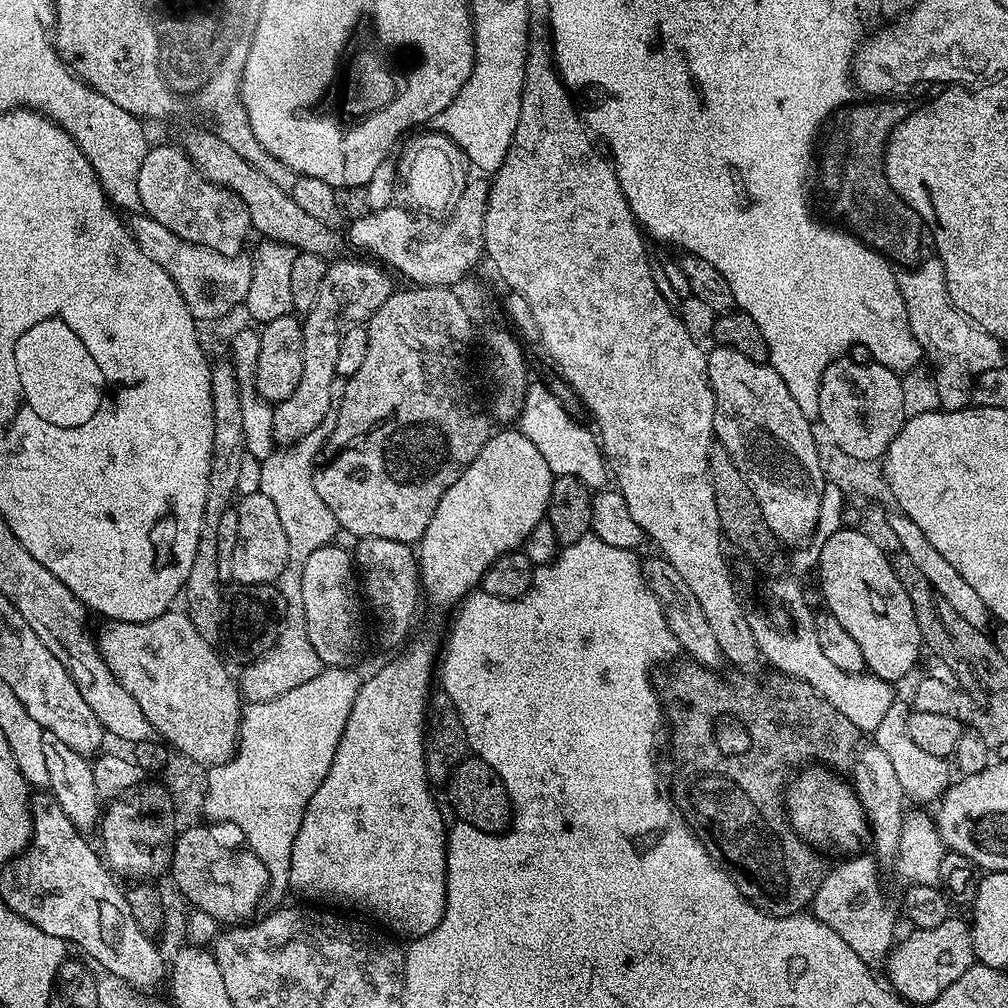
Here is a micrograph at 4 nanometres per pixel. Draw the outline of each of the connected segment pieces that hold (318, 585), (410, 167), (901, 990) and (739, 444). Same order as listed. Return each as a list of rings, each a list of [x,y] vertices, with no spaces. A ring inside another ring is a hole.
[[[331,543],[314,550],[314,554],[306,560],[306,566],[302,566],[302,606],[306,630],[322,664],[329,668],[351,665],[352,655],[360,644],[360,608],[356,605],[358,588],[354,583],[354,560],[349,549],[347,552],[336,547],[335,543]]]
[[[420,130],[399,145],[399,152],[400,157],[394,160],[394,175],[390,180],[392,198],[399,207],[421,214],[444,214],[455,206],[469,182],[470,168],[458,158],[453,145],[445,137],[435,130],[428,130],[428,133]]]
[[[952,914],[946,922],[941,922],[938,926],[912,928],[909,933],[909,936],[904,941],[901,939],[888,954],[887,983],[892,991],[909,1005],[923,1006],[926,1002],[938,998],[938,994],[942,994],[946,986],[958,982],[958,978],[962,978],[962,974],[966,974],[966,970],[977,963],[972,926],[967,919],[959,920],[956,914]]]
[[[719,346],[707,353],[708,381],[714,394],[714,426],[715,439],[730,454],[736,469],[744,475],[745,482],[754,490],[754,498],[762,510],[762,518],[766,518],[766,526],[773,532],[781,545],[799,545],[812,536],[816,519],[819,517],[821,488],[826,483],[824,472],[820,469],[820,452],[816,449],[816,436],[812,433],[813,421],[798,410],[790,390],[786,390],[786,382],[771,364],[759,364],[746,354],[738,354],[738,350],[730,350]]]

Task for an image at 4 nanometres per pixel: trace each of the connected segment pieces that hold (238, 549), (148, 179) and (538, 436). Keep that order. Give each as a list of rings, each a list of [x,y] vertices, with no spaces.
[[[258,491],[240,496],[234,510],[238,514],[238,542],[234,546],[232,580],[237,584],[276,584],[288,561],[286,530],[278,519],[278,506]]]
[[[160,144],[149,147],[148,153],[142,158],[142,170],[138,170],[138,198],[143,215],[154,218],[166,226],[183,240],[203,241],[200,233],[200,220],[192,220],[192,212],[204,212],[200,204],[228,204],[228,196],[224,196],[224,188],[208,181],[196,168],[195,162],[184,152],[184,149],[172,144]]]
[[[529,383],[522,402],[518,431],[530,438],[530,442],[534,442],[538,454],[546,458],[546,466],[550,466],[553,477],[573,476],[589,490],[600,490],[607,485],[604,484],[607,480],[609,483],[610,469],[604,459],[599,439],[591,431],[588,433],[580,423],[577,417],[566,414],[562,402],[558,402],[558,398],[550,394],[545,383]]]

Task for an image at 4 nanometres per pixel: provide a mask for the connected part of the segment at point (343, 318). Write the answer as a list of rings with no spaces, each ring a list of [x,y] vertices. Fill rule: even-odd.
[[[360,258],[364,260],[344,260],[337,259],[335,262],[329,263],[326,270],[326,278],[322,278],[322,287],[318,290],[318,298],[314,298],[314,306],[303,317],[304,337],[302,338],[302,378],[298,382],[298,386],[294,386],[294,394],[290,394],[290,398],[286,398],[283,402],[275,405],[276,413],[274,414],[274,438],[277,445],[291,446],[299,442],[306,434],[317,431],[324,420],[324,415],[331,413],[334,408],[334,396],[332,400],[332,383],[338,380],[336,374],[336,362],[338,360],[338,342],[340,334],[348,327],[352,316],[355,312],[364,312],[363,314],[371,314],[375,312],[378,306],[382,306],[382,302],[386,302],[386,298],[394,290],[394,284],[388,277],[390,275],[387,267],[381,266],[379,263],[373,262],[368,258]]]

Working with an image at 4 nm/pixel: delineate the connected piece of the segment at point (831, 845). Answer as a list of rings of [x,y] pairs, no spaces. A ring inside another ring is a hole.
[[[820,770],[824,772],[808,772],[804,776],[804,788],[787,789],[784,806],[788,813],[788,823],[792,829],[800,835],[800,839],[806,841],[811,847],[821,853],[844,852],[840,854],[856,854],[861,851],[860,843],[866,840],[866,821],[864,819],[864,807],[856,797],[855,787],[847,779],[839,780],[835,771]]]

